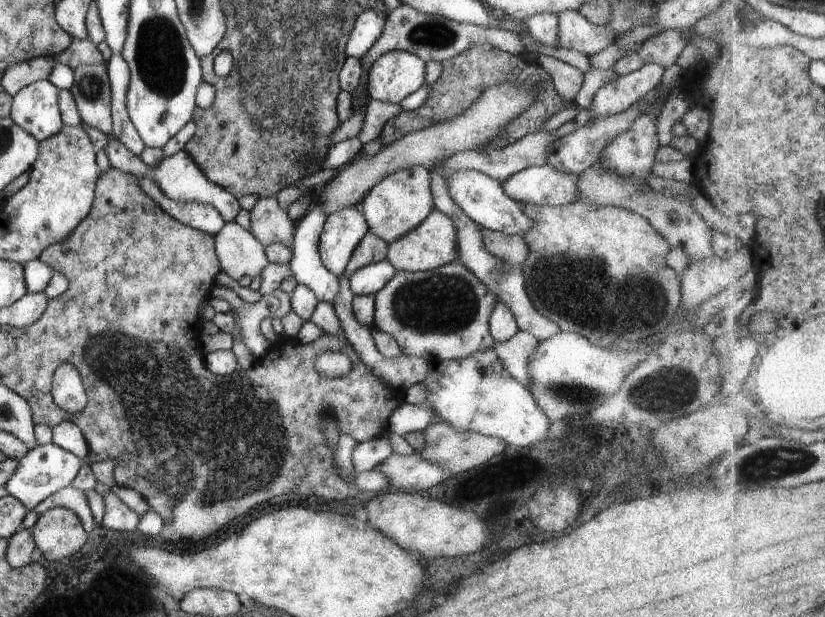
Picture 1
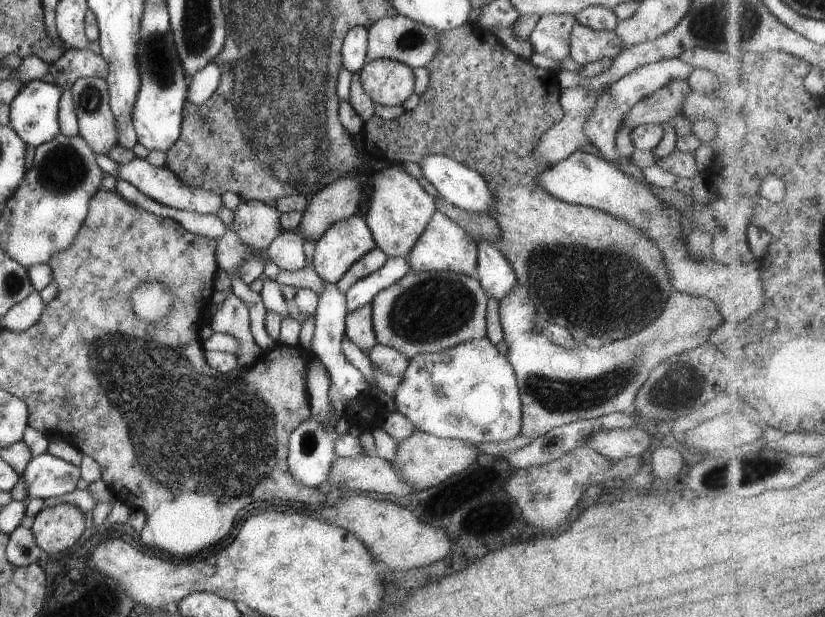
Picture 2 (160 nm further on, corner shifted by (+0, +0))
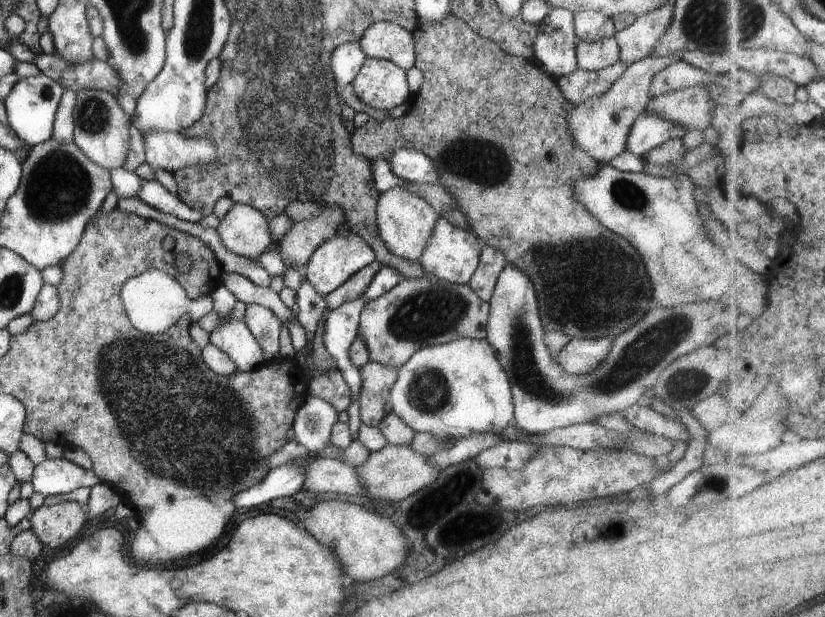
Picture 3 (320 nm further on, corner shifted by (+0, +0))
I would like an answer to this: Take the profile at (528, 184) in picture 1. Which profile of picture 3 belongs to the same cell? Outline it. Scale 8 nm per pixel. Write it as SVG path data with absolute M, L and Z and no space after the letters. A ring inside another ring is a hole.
M598 164L597 170L592 175L574 183L574 193L576 194L578 201L591 213L591 216L594 216L601 225L608 228L611 232L622 236L640 254L652 286L649 308L672 307L695 301L723 301L726 307L731 307L732 309L739 307L740 309L743 309L743 312L748 314L750 321L760 317L768 307L769 286L766 277L755 272L752 268L749 268L739 258L736 261L732 261L731 257L726 257L724 255L724 249L715 245L714 242L708 238L703 225L703 220L701 220L701 216L698 215L698 207L694 201L694 196L692 195L694 187L693 182L691 182L691 179L684 172L669 175L668 177L653 177L642 172L632 173L629 171L618 171L609 166L609 164Z

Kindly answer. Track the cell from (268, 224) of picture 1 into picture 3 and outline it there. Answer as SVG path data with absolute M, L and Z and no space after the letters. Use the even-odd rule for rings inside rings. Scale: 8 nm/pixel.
M234 202L214 229L227 250L256 259L272 242L268 221L257 209Z

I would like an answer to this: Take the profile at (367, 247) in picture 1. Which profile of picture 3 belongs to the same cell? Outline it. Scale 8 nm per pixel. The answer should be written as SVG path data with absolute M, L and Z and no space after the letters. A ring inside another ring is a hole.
M373 260L367 266L360 268L343 281L335 290L324 296L324 301L329 310L337 308L345 301L352 301L366 291L375 273L382 267L379 262Z

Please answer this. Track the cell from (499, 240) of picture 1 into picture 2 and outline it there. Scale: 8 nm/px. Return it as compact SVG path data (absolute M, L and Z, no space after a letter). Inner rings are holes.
M441 197L434 198L434 207L455 224L458 224L464 231L467 231L475 244L477 241L493 243L498 239L499 229L489 213L466 211Z

